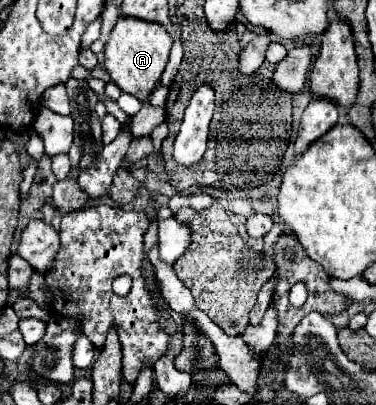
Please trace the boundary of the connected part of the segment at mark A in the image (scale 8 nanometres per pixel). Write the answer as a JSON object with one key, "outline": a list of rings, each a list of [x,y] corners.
{"outline":[[[118,18],[110,40],[104,48],[104,68],[110,74],[110,80],[126,94],[136,96],[140,102],[146,102],[168,62],[168,54],[172,48],[172,38],[162,24],[132,20],[132,18]]]}

